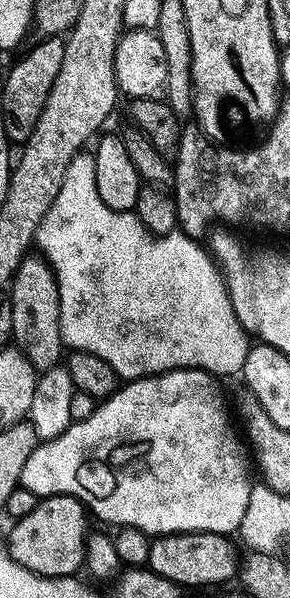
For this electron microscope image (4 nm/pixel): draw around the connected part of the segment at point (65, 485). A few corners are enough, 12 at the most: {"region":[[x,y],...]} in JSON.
{"region":[[206,370],[127,381],[19,487],[115,527],[237,533],[252,478]]}

